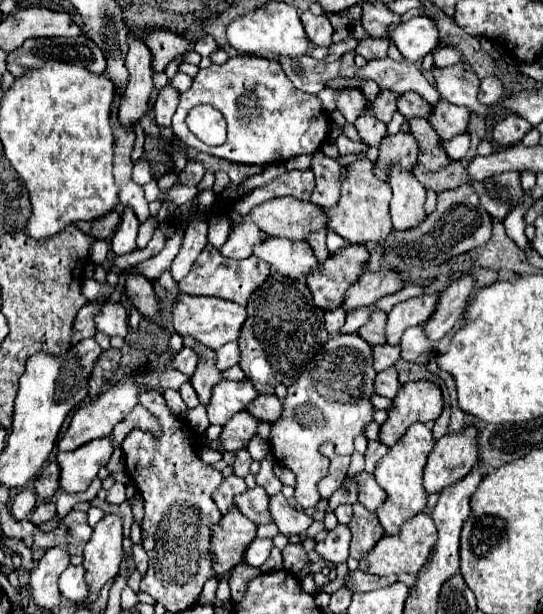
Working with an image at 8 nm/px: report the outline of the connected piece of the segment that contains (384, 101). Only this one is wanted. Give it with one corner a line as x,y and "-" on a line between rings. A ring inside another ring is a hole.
379,93
379,97
371,103
371,107
375,109
375,115
377,119
381,119
383,123
389,123
393,113
397,111
397,99
399,99
399,93

